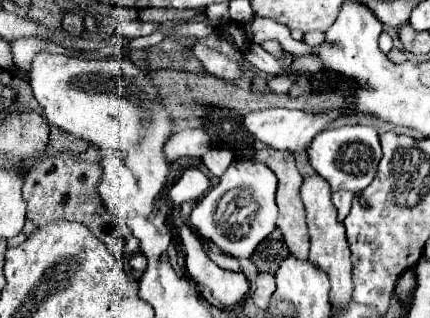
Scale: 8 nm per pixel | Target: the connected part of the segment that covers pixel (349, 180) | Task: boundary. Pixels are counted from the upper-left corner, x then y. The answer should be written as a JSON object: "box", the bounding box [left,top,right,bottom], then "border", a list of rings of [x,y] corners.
{"box":[308,125,382,193],"border":[[[350,125],[350,127],[336,127],[336,129],[322,131],[310,143],[308,159],[312,169],[330,183],[332,191],[348,189],[358,193],[372,183],[378,161],[382,159],[378,131],[368,125]]]}

